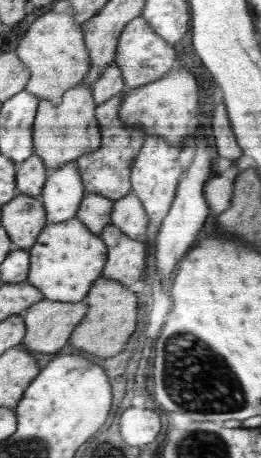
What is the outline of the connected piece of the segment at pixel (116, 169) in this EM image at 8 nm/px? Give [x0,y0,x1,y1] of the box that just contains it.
[76,88,145,202]

